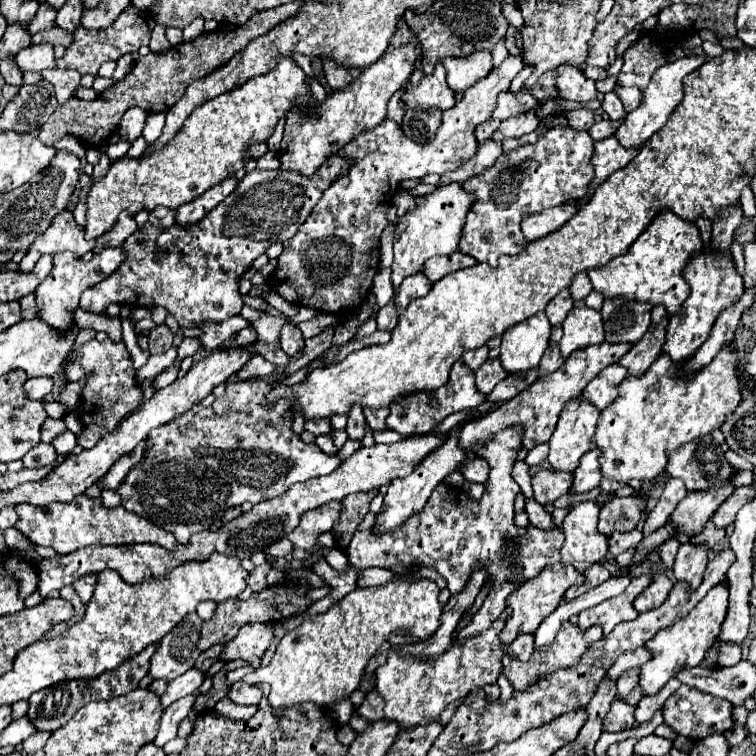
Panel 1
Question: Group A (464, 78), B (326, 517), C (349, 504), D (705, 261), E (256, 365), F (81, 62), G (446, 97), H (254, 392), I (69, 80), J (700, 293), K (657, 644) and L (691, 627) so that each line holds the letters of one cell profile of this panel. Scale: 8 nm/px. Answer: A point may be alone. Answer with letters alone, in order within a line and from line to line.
A
B
C
D J
E
F
G
H
I
K L

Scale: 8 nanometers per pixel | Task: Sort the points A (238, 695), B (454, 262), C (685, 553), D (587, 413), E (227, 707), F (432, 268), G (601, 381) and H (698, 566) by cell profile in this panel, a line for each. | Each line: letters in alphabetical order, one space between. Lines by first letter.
A
B F
C H
D
E
G

